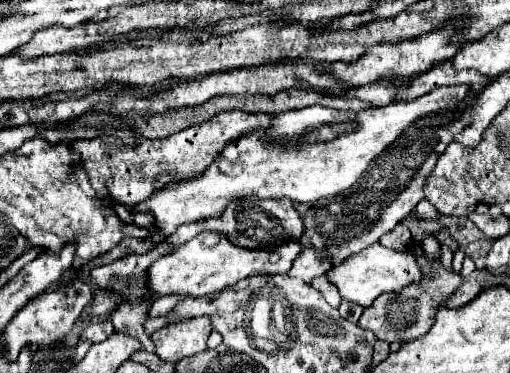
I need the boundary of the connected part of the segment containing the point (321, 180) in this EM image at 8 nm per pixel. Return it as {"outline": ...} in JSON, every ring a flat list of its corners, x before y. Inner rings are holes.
{"outline":[[448,86,448,88,436,88,430,94,424,94,412,102,394,102,382,108,370,108,370,110,362,110,362,112,350,112,350,110,334,110,334,108,324,108,324,106,308,106,302,110,290,110,290,112,282,112,278,116,274,116,274,122,262,130,248,130,246,134,242,134,240,138,236,138,234,142,228,144,228,148,224,152,220,152,220,156,202,172,198,174,198,178,192,178,192,182,178,182,180,186,164,186,162,190,158,190,158,194,154,194,154,198,148,198,146,202,138,204,136,210,138,212,152,212,156,218,156,224,152,228,152,236,146,240,124,240,120,242,114,250,110,250,108,254,96,258,92,264,76,270,74,274,88,274,88,270,96,268,96,266,104,266,104,264,112,264,114,260,124,258,126,254,144,254,148,250,152,250,154,246,162,244,170,234,174,234,174,230,180,224,186,222,196,222,202,218,210,218,210,216,218,216,222,214,222,210,226,208,228,202,236,200,236,198,244,198,244,196,262,196,262,198,290,198,292,202,316,202,320,198,330,198,336,196,344,190,348,190,360,176,362,172,368,168,368,164,382,152,386,150,390,144,394,144,410,126,414,126,420,118,430,118,430,114,442,114,442,110,450,110,450,106,454,106,454,102,458,102,458,98,466,98,466,90,470,86],[338,122,350,122,356,124,354,132,348,134,340,134,338,138,330,140,330,142,314,142,314,144,306,144,304,136,306,132,322,126,322,124,338,124]]}

